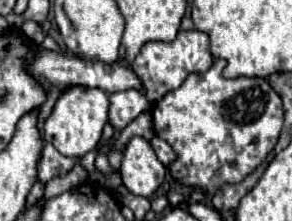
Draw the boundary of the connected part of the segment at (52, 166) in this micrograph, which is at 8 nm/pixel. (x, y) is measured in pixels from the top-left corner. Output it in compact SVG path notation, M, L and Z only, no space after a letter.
M45 143L43 155L41 155L41 161L39 161L39 167L37 167L37 179L47 183L53 177L65 175L67 171L71 171L73 165L75 165L75 161L71 157L61 155L51 143Z

